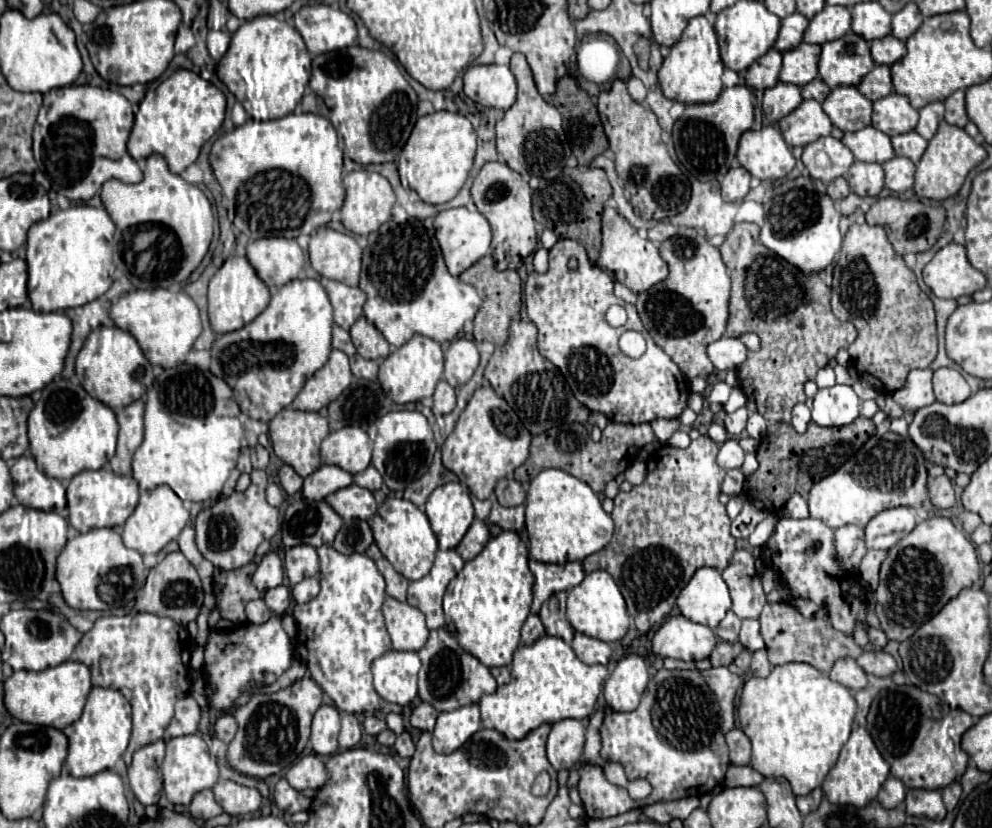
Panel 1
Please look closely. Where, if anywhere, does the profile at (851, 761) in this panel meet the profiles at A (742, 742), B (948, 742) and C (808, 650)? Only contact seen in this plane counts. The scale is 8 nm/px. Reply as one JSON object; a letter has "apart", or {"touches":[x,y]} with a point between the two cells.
{"A":"apart","B":{"touches":[878,749]},"C":"apart"}

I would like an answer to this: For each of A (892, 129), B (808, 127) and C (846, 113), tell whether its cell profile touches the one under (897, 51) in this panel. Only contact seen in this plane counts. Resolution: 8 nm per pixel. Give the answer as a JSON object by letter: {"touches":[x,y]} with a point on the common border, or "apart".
{"A":"apart","B":"apart","C":"apart"}

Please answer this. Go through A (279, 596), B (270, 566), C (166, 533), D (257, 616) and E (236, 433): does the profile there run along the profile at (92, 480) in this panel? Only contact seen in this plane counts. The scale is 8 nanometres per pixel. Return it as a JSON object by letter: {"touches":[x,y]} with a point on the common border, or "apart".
{"A":"apart","B":"apart","C":{"touches":[130,515]},"D":"apart","E":{"touches":[136,486]}}

